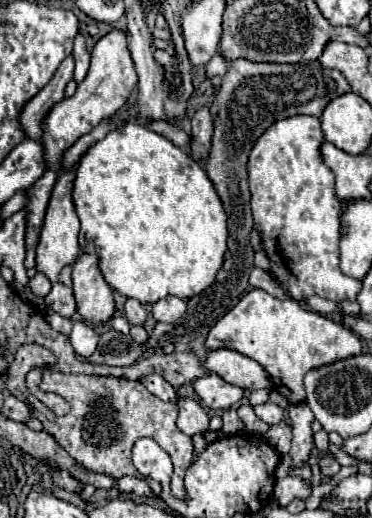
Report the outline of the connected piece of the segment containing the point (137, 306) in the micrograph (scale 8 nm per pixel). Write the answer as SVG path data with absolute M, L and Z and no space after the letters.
M126 299L126 319L130 325L142 325L146 321L146 307L136 299Z

